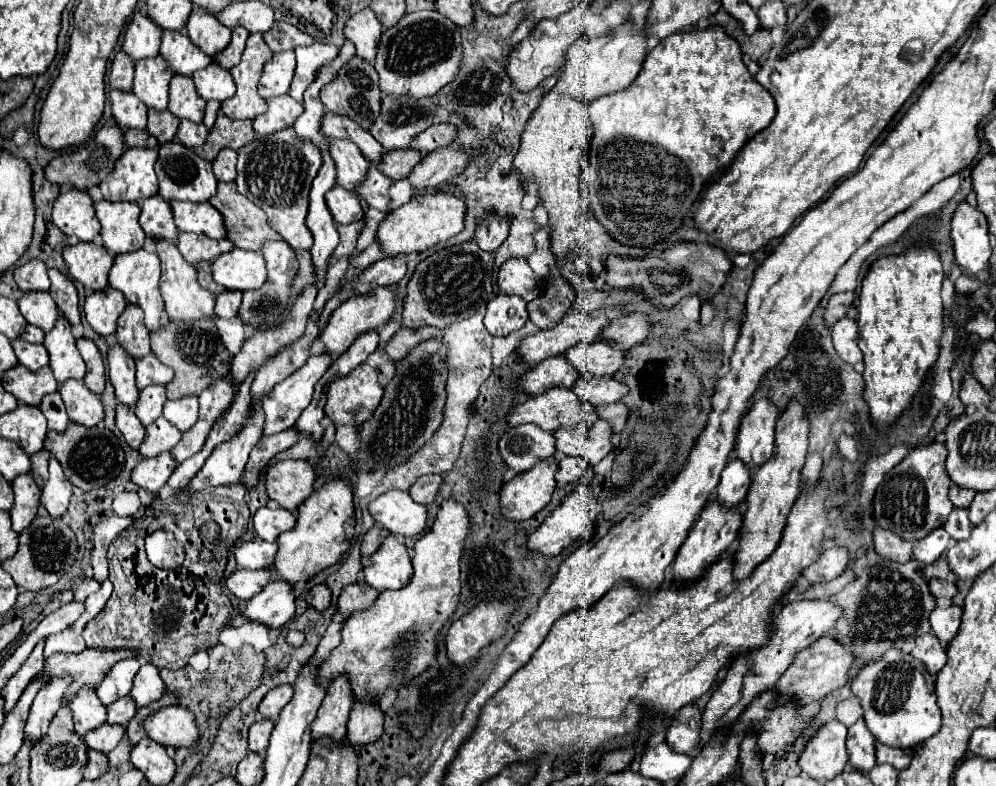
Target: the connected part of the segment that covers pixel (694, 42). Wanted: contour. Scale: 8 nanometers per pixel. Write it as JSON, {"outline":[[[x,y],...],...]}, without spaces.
{"outline":[[[708,26],[664,38],[648,52],[636,80],[626,90],[596,98],[588,104],[588,114],[594,124],[594,136],[588,148],[584,184],[592,210],[618,242],[644,246],[644,224],[652,224],[646,228],[652,240],[662,240],[676,232],[688,208],[698,204],[704,182],[732,162],[738,150],[772,122],[776,104],[772,94],[750,76],[742,62],[740,44],[722,26]]]}

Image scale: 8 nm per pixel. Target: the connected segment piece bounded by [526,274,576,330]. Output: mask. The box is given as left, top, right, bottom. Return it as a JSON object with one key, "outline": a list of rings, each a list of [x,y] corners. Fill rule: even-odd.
{"outline":[[[552,276],[546,280],[544,292],[526,304],[530,320],[542,328],[548,330],[552,328],[552,324],[560,322],[560,318],[568,312],[568,308],[572,306],[572,302],[576,300],[576,292],[570,284],[566,284],[566,280],[562,280],[560,276]]]}

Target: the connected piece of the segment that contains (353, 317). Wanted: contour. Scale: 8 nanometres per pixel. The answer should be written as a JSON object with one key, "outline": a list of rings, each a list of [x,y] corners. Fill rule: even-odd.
{"outline":[[[374,288],[368,294],[356,294],[350,296],[348,300],[344,300],[344,304],[340,304],[332,314],[328,324],[320,330],[318,340],[324,344],[324,352],[332,354],[332,356],[340,356],[346,352],[346,348],[364,332],[364,330],[374,330],[380,324],[388,322],[390,316],[394,314],[396,308],[396,294],[390,288]]]}

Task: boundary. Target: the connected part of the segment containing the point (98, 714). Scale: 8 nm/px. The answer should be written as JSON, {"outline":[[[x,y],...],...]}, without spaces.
{"outline":[[[90,686],[80,688],[80,692],[66,704],[72,710],[74,728],[80,736],[84,736],[88,730],[94,730],[106,722],[106,706],[98,700],[94,688]]]}

